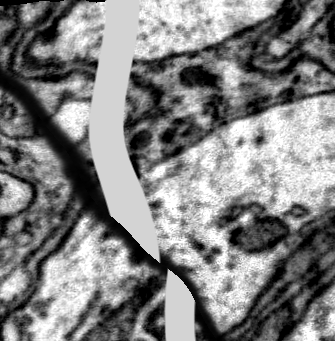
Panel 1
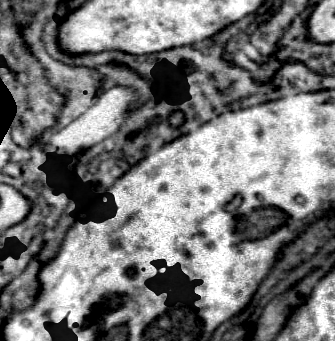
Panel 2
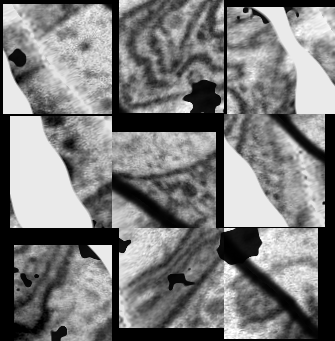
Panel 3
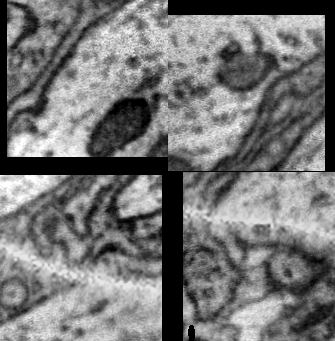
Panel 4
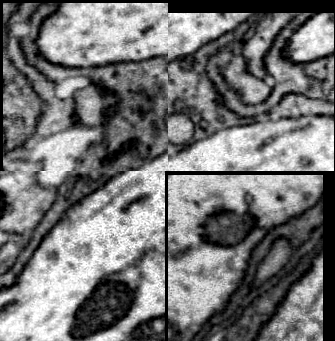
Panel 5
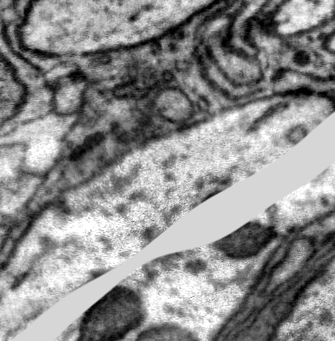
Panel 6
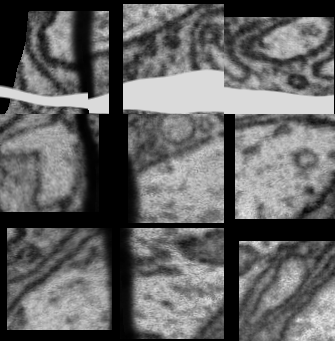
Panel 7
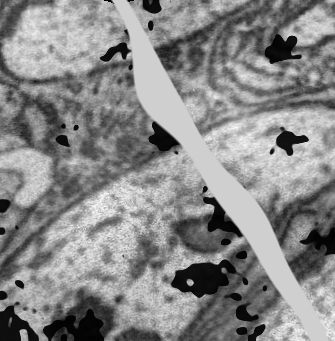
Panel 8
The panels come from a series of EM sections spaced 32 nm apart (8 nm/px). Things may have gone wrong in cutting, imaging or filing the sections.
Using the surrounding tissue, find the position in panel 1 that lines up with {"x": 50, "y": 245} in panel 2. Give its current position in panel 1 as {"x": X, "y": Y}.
{"x": 55, "y": 230}

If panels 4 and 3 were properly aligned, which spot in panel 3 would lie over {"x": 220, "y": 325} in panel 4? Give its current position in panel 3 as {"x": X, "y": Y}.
{"x": 253, "y": 50}

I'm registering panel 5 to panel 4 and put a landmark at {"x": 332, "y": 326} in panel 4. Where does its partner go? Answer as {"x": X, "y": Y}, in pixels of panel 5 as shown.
{"x": 145, "y": 155}

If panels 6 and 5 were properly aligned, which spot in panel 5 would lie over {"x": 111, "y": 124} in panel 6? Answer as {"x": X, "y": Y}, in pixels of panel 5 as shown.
{"x": 125, "y": 145}

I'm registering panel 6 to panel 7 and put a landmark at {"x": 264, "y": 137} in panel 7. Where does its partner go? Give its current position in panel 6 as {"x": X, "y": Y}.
{"x": 261, "y": 116}

